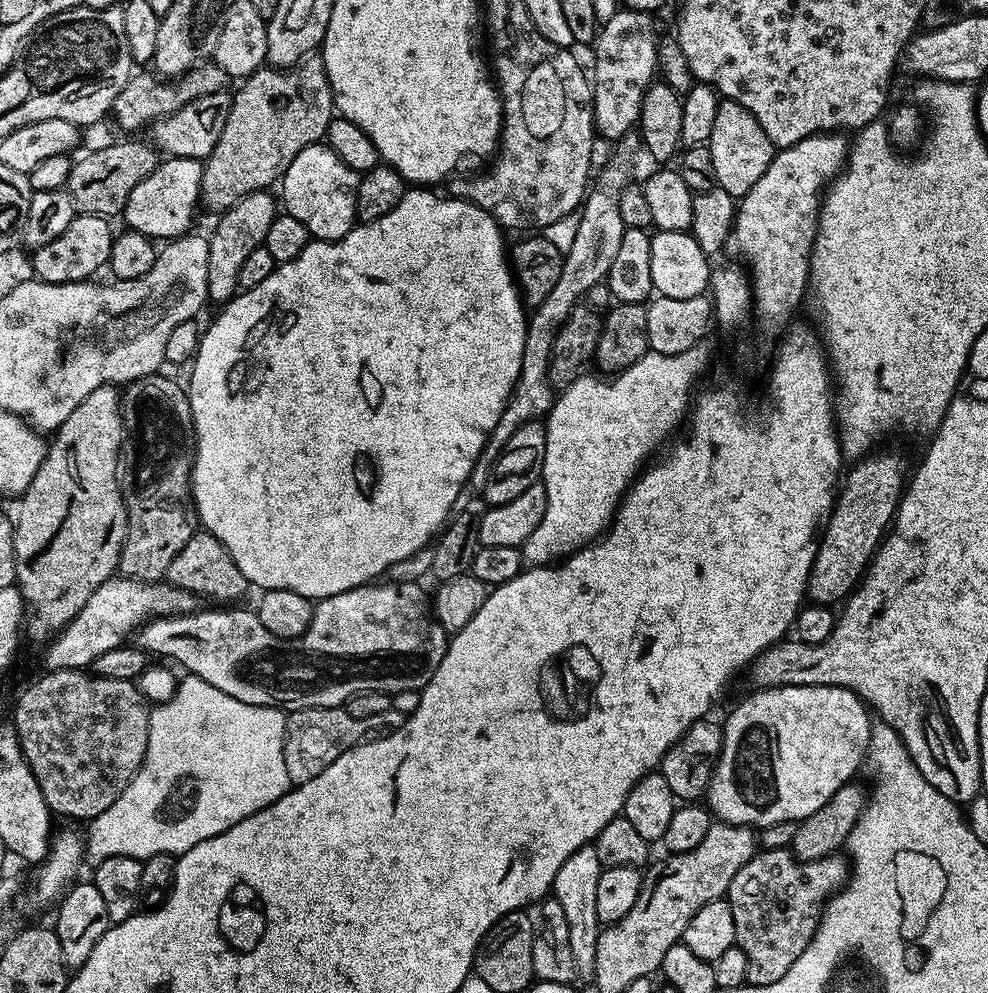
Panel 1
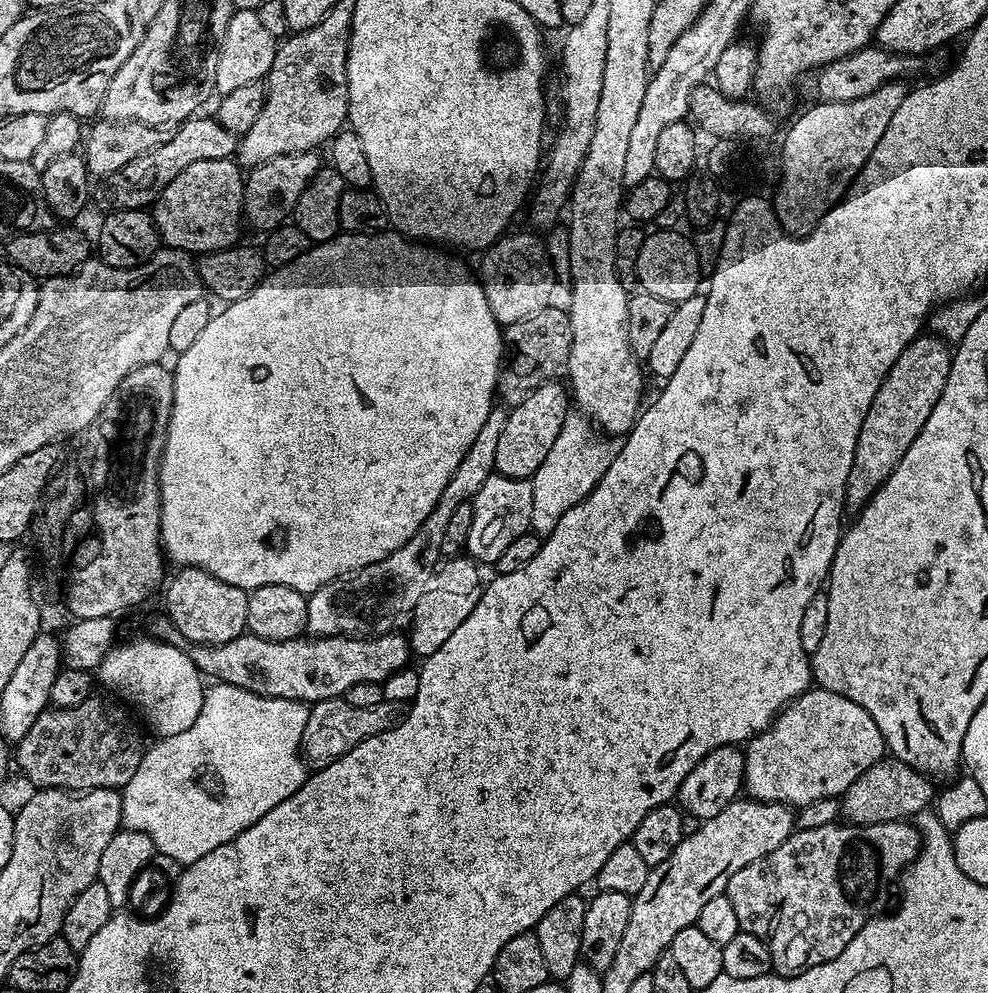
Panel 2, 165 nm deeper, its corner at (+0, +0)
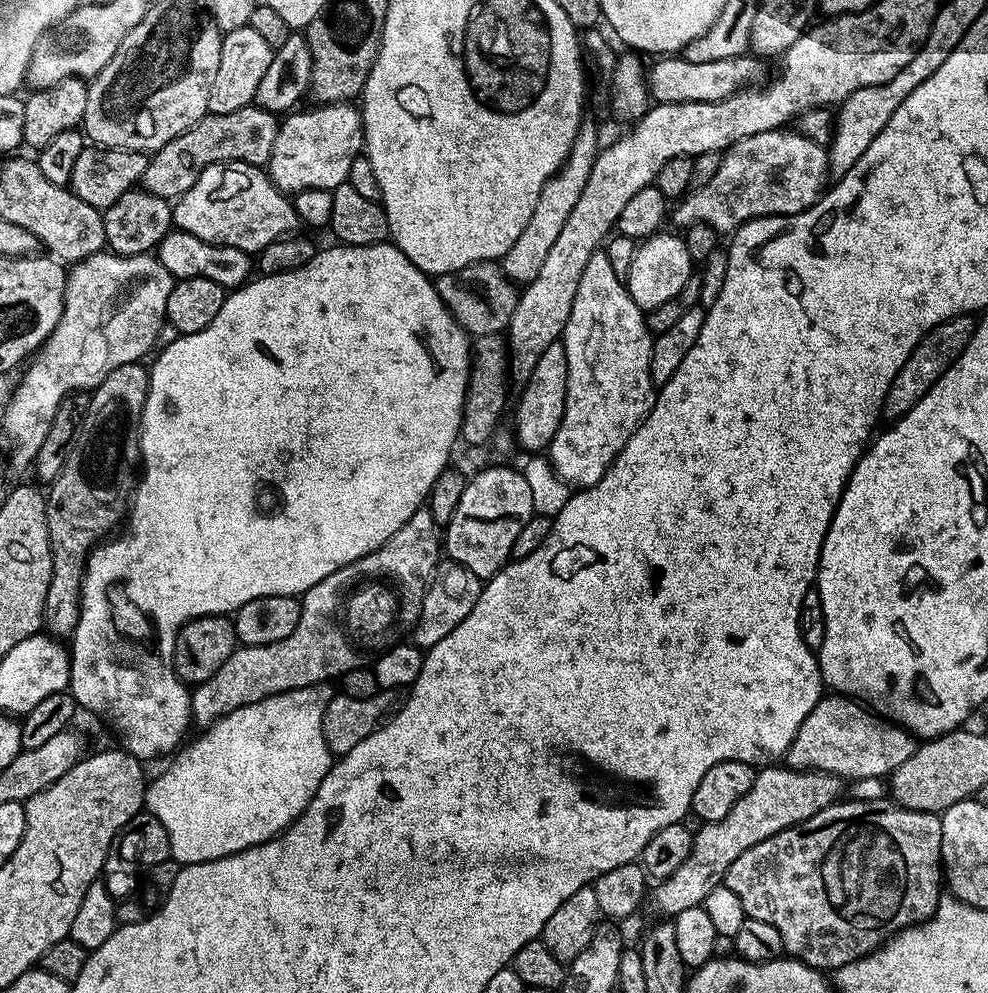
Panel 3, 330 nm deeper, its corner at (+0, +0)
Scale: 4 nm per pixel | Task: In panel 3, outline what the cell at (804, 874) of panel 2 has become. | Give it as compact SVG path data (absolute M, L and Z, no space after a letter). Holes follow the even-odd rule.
M845 799L843 802L834 803L826 810L814 814L808 820L802 821L797 827L782 830L778 834L766 838L766 842L758 842L758 846L750 846L750 850L745 850L730 865L730 870L726 870L723 884L730 890L734 890L734 894L742 902L742 910L747 919L767 922L768 925L774 926L774 930L778 930L778 934L782 934L784 951L791 959L800 960L812 968L835 970L850 962L860 960L864 956L869 956L885 940L892 939L902 929L922 924L936 913L936 907L942 895L941 854L942 822L937 813L908 810L891 799L875 800L874 802Z

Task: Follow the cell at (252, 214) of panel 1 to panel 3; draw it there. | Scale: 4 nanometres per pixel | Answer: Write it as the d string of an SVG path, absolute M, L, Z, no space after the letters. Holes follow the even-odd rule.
M355 103L321 104L305 112L293 111L280 120L278 138L270 154L266 171L285 194L295 194L311 188L334 189L345 183L350 166L364 147L362 112Z

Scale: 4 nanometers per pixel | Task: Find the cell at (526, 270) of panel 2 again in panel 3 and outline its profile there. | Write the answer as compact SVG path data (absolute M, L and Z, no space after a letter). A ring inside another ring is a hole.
M484 260L457 272L447 272L435 277L434 283L446 310L450 310L450 314L464 327L469 337L495 336L507 329L516 309L518 288L508 279L499 263Z

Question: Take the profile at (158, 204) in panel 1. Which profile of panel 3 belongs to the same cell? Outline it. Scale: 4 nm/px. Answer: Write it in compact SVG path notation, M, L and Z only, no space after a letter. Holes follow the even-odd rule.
M218 162L206 166L202 174L172 204L172 223L202 242L234 246L249 254L258 254L270 242L295 233L301 227L291 199L276 187L263 167L246 162Z

